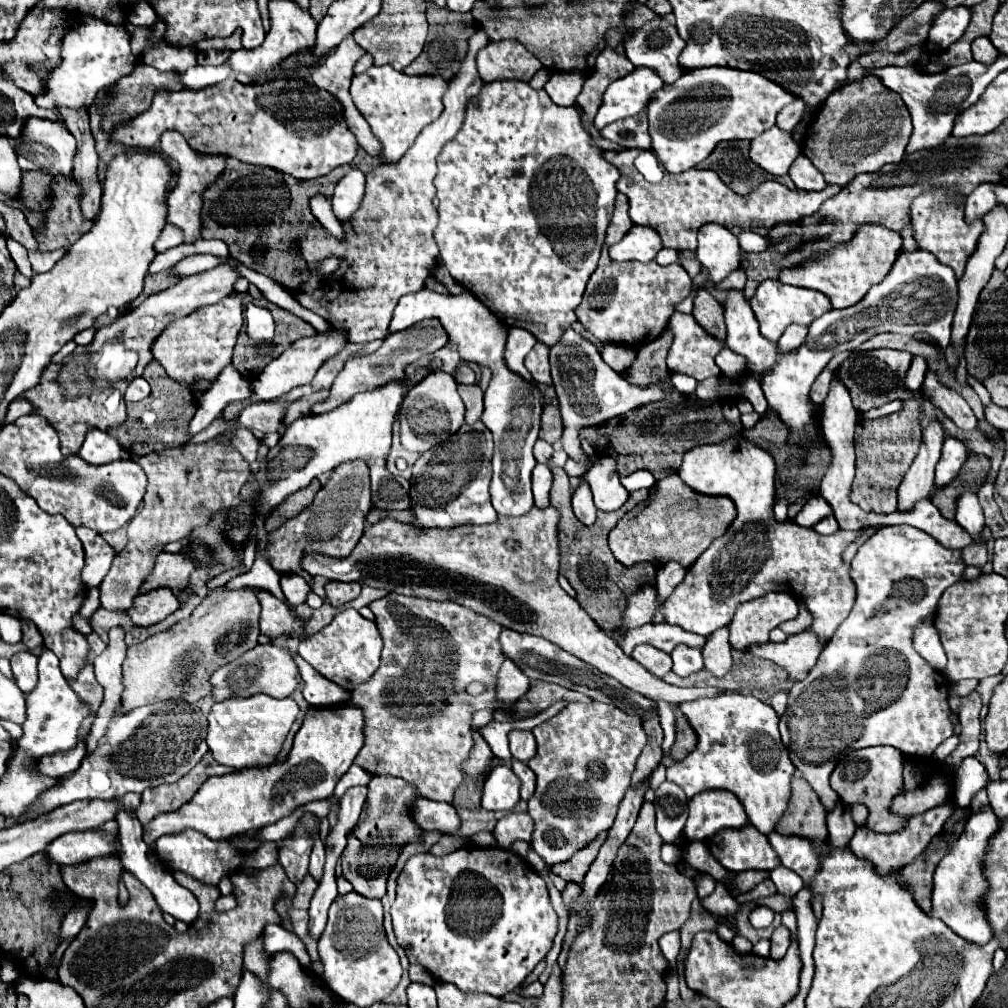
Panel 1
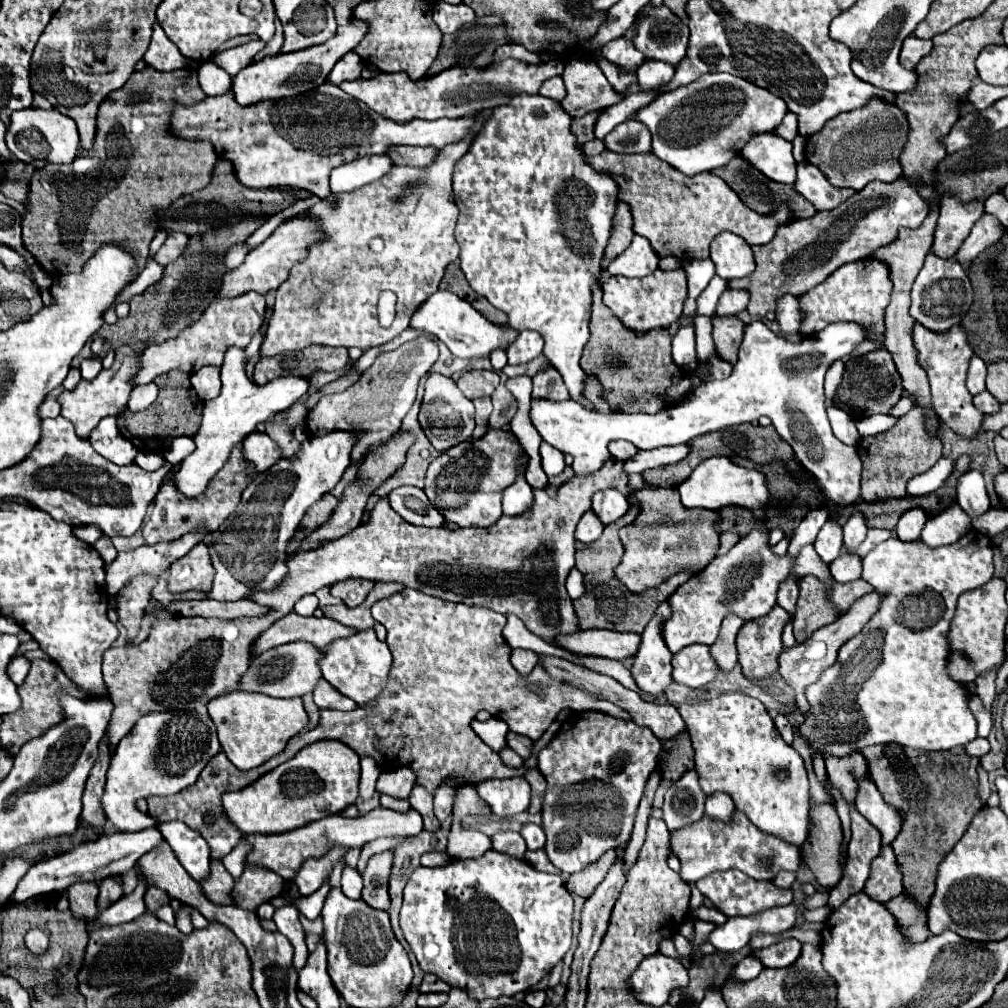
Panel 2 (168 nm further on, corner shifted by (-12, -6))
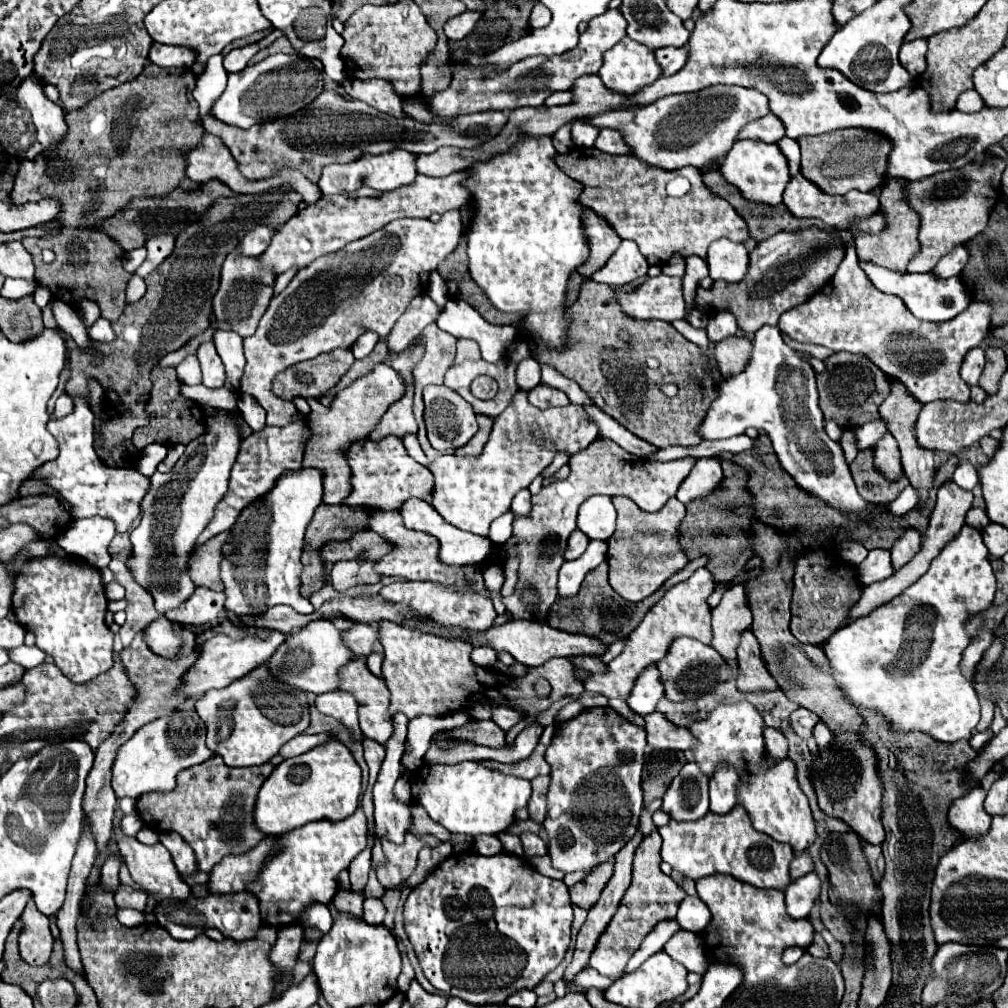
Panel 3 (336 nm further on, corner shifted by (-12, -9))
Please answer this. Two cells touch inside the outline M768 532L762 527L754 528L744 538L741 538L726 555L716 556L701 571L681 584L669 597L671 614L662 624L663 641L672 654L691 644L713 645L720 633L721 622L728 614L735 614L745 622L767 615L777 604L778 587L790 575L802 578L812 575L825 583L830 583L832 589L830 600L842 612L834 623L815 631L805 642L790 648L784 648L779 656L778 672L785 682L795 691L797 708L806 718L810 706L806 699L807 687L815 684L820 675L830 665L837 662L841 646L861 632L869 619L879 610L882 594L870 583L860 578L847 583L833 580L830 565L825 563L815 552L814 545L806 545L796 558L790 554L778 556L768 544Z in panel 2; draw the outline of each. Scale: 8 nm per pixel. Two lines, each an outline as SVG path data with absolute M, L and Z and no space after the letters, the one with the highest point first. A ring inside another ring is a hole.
M762 527L754 528L744 538L741 538L726 555L716 556L701 571L681 584L669 597L671 614L662 624L663 641L672 654L691 644L713 645L720 633L721 622L728 614L735 614L745 622L767 615L777 604L778 587L790 575L802 578L812 575L825 583L830 583L832 589L830 600L841 612L848 611L855 600L874 589L870 583L860 578L847 583L833 580L830 565L825 563L815 552L814 545L806 545L796 558L790 554L778 556L768 544L768 532Z
M872 589L860 599L855 600L855 603L848 608L848 611L842 612L841 616L834 623L821 627L807 641L798 643L790 648L784 648L784 651L781 652L778 660L778 672L785 682L794 689L797 702L796 707L805 718L808 717L808 712L810 712L810 706L806 699L807 687L815 684L823 671L837 662L839 648L861 632L869 619L879 610L881 600L882 594Z

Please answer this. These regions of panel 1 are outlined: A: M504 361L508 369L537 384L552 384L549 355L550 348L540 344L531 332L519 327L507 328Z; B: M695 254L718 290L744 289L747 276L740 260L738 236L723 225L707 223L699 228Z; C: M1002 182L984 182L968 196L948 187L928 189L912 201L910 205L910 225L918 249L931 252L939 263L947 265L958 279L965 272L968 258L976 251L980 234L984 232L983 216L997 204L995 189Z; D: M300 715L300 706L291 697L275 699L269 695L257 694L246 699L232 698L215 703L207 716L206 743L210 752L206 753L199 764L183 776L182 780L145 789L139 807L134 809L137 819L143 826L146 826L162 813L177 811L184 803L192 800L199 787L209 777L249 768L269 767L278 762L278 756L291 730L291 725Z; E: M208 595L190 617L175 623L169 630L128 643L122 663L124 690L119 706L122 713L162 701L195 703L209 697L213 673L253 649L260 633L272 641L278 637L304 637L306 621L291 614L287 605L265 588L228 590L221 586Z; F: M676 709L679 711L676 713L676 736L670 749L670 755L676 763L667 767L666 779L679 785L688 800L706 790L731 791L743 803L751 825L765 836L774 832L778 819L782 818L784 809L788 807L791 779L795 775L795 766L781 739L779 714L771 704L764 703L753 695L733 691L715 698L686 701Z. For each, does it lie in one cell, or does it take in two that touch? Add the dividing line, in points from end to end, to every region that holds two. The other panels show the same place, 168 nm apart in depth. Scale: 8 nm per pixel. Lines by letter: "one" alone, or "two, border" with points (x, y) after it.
A: two, border (537, 341), (523, 359), (523, 364), (531, 378)
B: two, border (740, 264), (727, 275), (715, 285)
C: two, border (967, 196), (963, 206), (964, 217), (968, 221), (978, 217), (981, 218)
D: two, border (210, 752), (219, 764), (231, 766), (235, 770)
E: two, border (255, 588), (254, 595), (260, 607), (260, 632)
F: two, border (678, 712), (687, 719), (697, 742), (690, 752), (676, 761)

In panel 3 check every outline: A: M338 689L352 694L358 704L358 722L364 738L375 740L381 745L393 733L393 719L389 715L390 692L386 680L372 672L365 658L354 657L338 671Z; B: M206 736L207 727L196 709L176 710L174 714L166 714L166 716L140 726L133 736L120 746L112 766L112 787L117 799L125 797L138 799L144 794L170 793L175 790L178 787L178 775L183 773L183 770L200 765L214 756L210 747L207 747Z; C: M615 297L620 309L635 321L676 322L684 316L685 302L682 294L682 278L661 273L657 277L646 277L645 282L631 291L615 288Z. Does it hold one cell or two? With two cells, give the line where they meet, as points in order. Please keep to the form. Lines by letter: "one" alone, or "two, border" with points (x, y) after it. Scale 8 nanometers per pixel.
A: one
B: one
C: one

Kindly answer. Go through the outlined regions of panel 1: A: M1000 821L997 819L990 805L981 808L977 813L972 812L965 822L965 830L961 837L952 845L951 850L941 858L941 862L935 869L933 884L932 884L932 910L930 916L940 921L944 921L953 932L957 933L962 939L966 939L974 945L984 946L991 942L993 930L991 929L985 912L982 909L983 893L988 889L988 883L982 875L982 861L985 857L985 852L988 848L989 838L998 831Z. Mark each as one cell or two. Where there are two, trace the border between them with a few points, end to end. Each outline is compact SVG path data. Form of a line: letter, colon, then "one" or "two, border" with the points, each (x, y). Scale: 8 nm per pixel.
A: one

